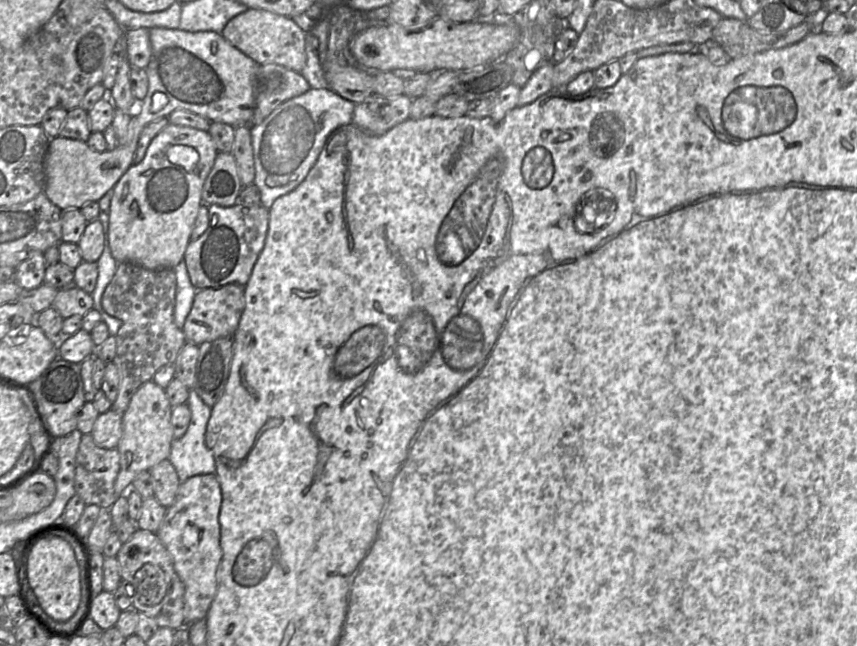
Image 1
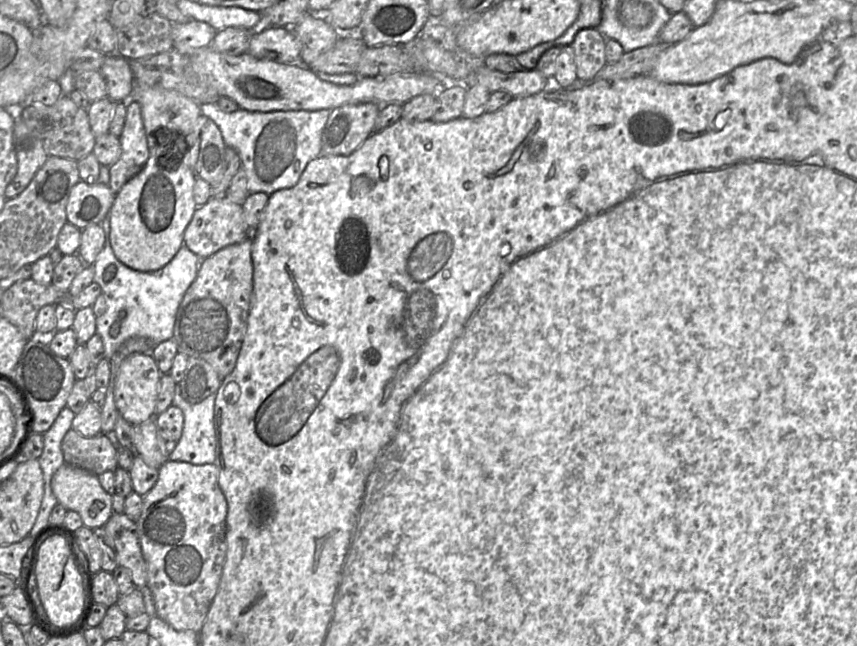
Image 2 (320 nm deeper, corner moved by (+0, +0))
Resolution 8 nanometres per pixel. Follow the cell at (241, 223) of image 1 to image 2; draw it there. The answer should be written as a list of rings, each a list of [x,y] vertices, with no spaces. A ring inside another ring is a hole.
[[[225,196],[212,197],[204,205],[196,208],[184,231],[184,245],[205,259],[226,246],[250,238],[252,231],[245,220],[242,205],[231,202]]]

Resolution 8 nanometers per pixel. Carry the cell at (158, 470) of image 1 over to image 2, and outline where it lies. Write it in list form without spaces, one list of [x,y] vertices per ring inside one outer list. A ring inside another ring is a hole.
[[[155,419],[134,426],[134,452],[150,467],[159,469],[167,460],[163,442],[157,431]]]

